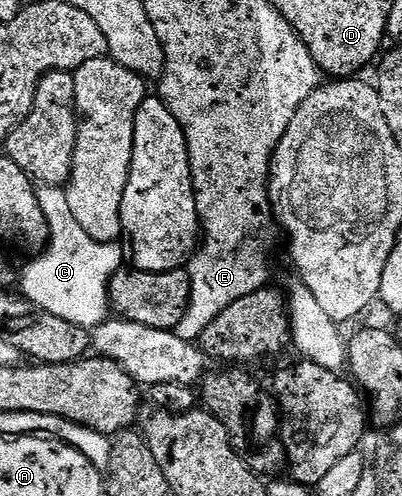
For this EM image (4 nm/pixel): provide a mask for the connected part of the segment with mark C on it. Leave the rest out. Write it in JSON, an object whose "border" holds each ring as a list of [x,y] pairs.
{"border":[[[39,186],[37,191],[41,211],[44,212],[45,220],[48,221],[51,237],[45,251],[31,260],[33,262],[29,263],[22,270],[20,278],[18,275],[17,286],[19,282],[22,292],[29,301],[34,303],[33,306],[36,309],[47,311],[51,315],[68,320],[71,324],[77,324],[78,327],[94,330],[101,323],[105,322],[110,315],[108,284],[111,282],[112,275],[119,269],[122,269],[124,265],[124,247],[122,250],[120,243],[106,243],[93,240],[93,236],[89,236],[89,232],[85,232],[85,228],[81,228],[81,224],[77,224],[77,219],[73,217],[73,212],[69,209],[66,189],[57,186]]]}

